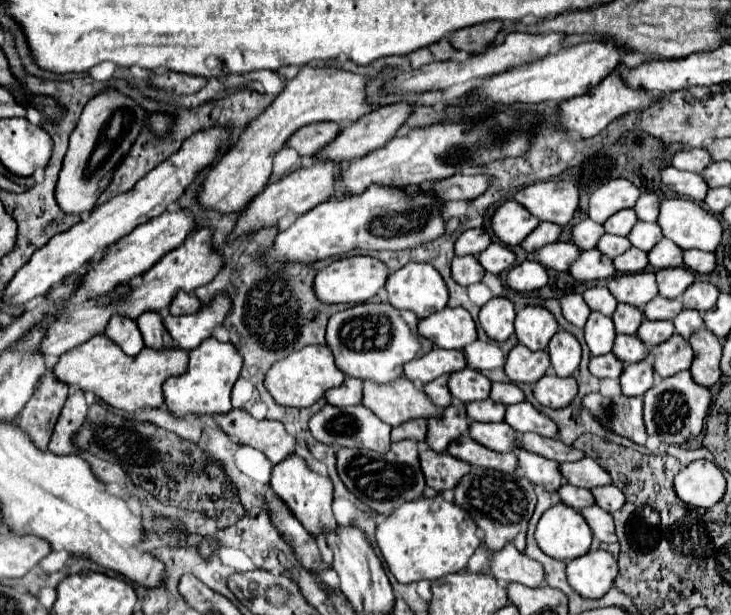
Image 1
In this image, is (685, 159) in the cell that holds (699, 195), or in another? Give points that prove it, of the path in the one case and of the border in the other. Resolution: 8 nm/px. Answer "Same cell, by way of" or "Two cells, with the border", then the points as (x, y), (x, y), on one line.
Two cells, with the border (671, 165), (674, 166), (674, 168), (677, 168), (678, 170), (702, 173)

